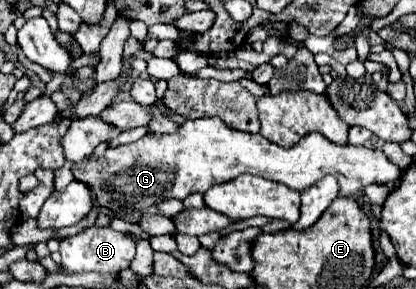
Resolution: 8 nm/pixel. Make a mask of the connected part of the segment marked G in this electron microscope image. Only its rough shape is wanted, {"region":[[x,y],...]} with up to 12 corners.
{"region":[[187,120],[73,164],[97,204],[139,216],[245,172],[341,196],[397,182],[381,150],[307,134],[285,150]]}

